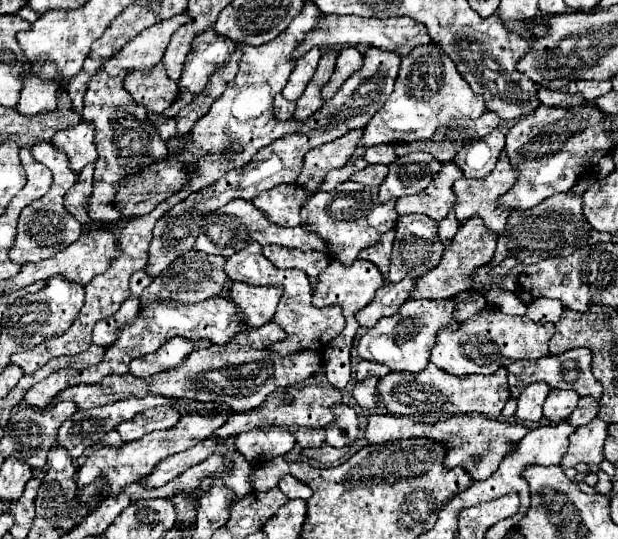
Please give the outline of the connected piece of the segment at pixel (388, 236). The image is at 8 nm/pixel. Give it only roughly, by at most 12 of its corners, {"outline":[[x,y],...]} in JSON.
{"outline":[[391,229],[369,249],[359,253],[359,259],[375,263],[387,277],[389,253],[395,231]]}

